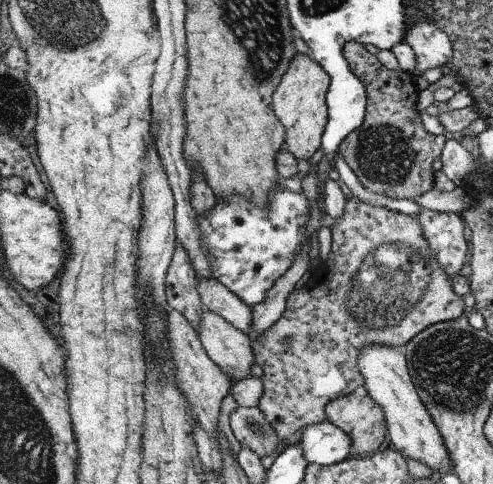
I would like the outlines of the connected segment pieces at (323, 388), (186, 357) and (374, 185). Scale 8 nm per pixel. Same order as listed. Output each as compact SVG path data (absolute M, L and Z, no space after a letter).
M350 195L347 196L347 201L345 201L344 212L335 221L330 219L328 225L331 229L332 237L327 260L320 262L312 270L305 282L292 289L292 292L286 299L284 314L270 328L259 334L259 339L251 342L255 362L263 370L260 378L263 382L263 395L261 396L258 408L264 413L268 424L274 427L274 430L279 436L279 441L286 441L287 446L299 442L304 427L327 420L325 408L328 402L333 401L334 398L338 398L339 396L350 394L358 386L364 384L364 379L357 361L359 352L364 347L380 345L402 350L405 344L410 342L411 338L414 338L414 336L422 332L425 328L442 321L446 322L460 318L465 307L464 297L456 294L454 289L452 289L451 280L447 277L445 270L438 264L434 252L424 236L422 225L413 216L408 216L384 207L372 206L358 200L354 195Z
M169 310L167 314L169 349L171 350L171 359L175 362L175 377L179 389L184 393L184 396L188 399L190 406L195 413L196 422L200 424L208 436L216 442L218 447L218 438L220 429L218 428L218 416L220 416L220 404L222 400L228 396L231 390L230 382L231 378L225 375L225 372L219 368L219 366L208 356L208 353L204 350L203 344L200 342L199 336L194 330L193 326L176 310Z
M347 42L343 55L350 70L363 82L367 92L367 111L362 126L339 144L339 153L364 187L391 199L417 199L435 188L434 160L441 158L449 135L426 133L416 102L418 89L412 72L389 70L362 43Z

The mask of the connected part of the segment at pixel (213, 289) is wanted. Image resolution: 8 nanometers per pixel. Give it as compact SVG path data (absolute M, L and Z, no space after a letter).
M198 279L197 289L206 311L225 318L245 335L253 330L253 309L216 279Z

